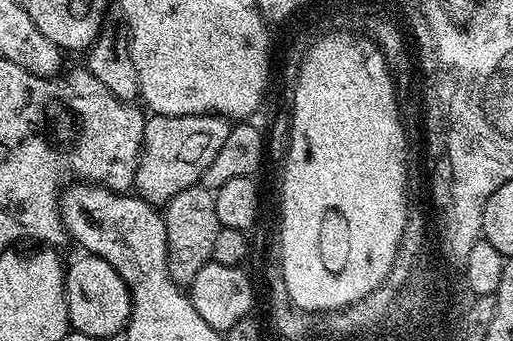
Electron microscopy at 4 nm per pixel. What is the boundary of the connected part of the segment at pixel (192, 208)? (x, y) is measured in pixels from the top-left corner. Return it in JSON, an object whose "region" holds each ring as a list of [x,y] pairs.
{"region":[[[199,183],[180,191],[180,195],[167,201],[164,206],[164,216],[166,218],[166,254],[168,255],[170,278],[178,285],[186,287],[189,286],[192,279],[196,279],[196,271],[200,271],[200,267],[204,267],[212,260],[212,247],[216,244],[216,235],[220,228],[216,219],[216,199],[211,190]]]}

